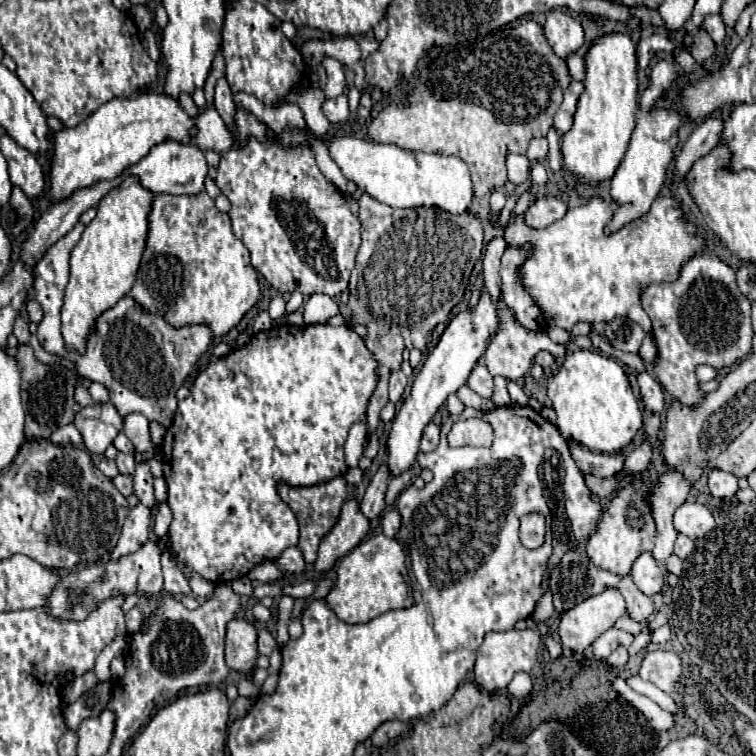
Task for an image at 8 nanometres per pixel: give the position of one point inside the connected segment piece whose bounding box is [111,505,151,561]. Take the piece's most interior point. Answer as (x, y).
(137, 525)

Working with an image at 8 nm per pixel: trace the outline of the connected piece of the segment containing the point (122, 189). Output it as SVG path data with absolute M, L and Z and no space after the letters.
M129 175L123 183L111 189L97 207L97 217L85 227L79 243L71 251L71 275L65 289L65 303L61 309L61 333L69 349L83 353L85 339L93 321L125 297L135 283L139 261L147 243L149 213L153 193L139 185L139 179Z

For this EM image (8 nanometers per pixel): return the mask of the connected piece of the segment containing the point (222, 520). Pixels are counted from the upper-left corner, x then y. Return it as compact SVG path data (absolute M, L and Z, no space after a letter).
M329 323L325 325L281 325L273 327L269 331L261 331L253 335L243 347L233 349L227 359L219 359L209 363L209 367L195 379L191 395L183 401L179 401L179 407L173 417L173 425L167 429L165 439L163 439L163 473L165 481L169 487L169 507L173 511L173 523L169 527L169 543L171 543L171 553L177 559L179 567L183 569L185 577L191 575L191 571L197 571L201 577L205 577L211 583L223 583L223 581L233 581L237 577L247 575L255 565L263 561L273 561L281 555L283 549L291 547L299 539L299 527L293 511L281 501L277 495L277 485L287 483L287 485L317 485L331 481L339 475L347 473L345 465L345 455L343 455L343 445L347 439L347 431L353 423L365 421L365 411L369 405L369 399L375 391L377 385L377 361L373 359L371 351L365 347L363 339L349 329L347 325L333 327Z

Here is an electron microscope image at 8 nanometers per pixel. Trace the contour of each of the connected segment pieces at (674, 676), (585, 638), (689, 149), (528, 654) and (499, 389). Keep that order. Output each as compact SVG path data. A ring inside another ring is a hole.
M647 651L639 665L639 677L651 681L661 691L669 693L677 703L681 701L679 677L681 677L681 657L671 651Z
M605 589L603 593L585 599L583 603L561 615L561 641L571 651L583 653L603 631L611 629L615 621L625 613L627 609L623 595L617 589Z
M709 117L701 125L697 125L675 161L677 179L681 181L685 177L685 173L691 169L693 161L707 155L721 141L721 137L723 137L723 121L721 119Z
M509 629L509 631L491 631L487 633L483 645L477 649L475 661L475 683L485 691L505 691L509 681L517 671L531 671L541 649L541 635L533 629Z
M495 377L495 393L491 395L491 401L497 407L503 407L503 405L511 403L511 397L509 397L509 391L507 391L507 379L505 377Z

